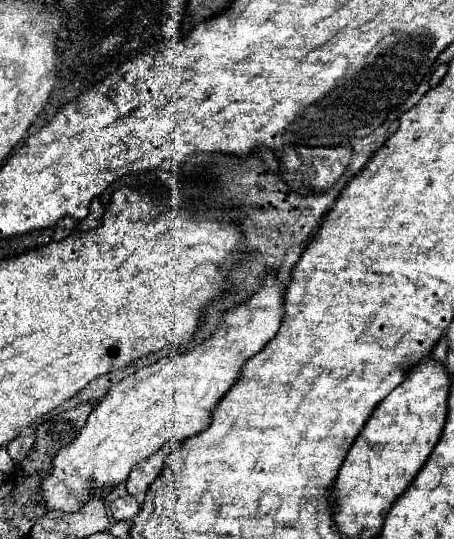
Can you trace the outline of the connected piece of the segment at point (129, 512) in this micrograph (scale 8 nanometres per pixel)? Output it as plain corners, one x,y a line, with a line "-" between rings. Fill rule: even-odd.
130,495
120,497
120,499
112,501
110,511
112,511
112,517
114,517
114,519
118,519
118,521
120,521
120,519
132,521
132,519
134,519
134,515
138,513
138,501
136,501
134,497
130,497

